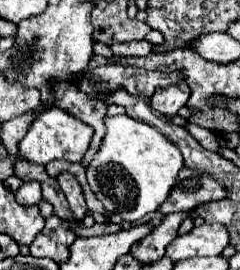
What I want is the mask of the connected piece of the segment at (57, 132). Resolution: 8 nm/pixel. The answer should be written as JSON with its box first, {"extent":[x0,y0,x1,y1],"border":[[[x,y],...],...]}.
{"extent":[19,107,91,165],"border":[[[49,107],[35,119],[35,123],[29,127],[27,135],[19,141],[19,155],[21,155],[21,159],[27,159],[27,161],[39,163],[39,165],[47,165],[53,159],[81,163],[89,143],[91,143],[91,127],[87,127],[85,123],[81,123],[79,119],[75,119],[73,115],[69,115],[67,111],[63,111],[59,107]]]}

